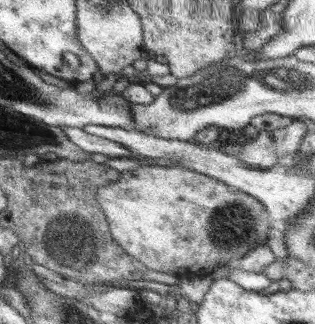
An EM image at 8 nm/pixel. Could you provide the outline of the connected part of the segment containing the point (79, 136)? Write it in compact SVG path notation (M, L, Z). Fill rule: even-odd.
M64 127L62 129L74 145L77 145L80 149L84 149L88 153L100 153L100 155L107 155L109 158L138 157L129 149L126 149L126 147L120 145L120 143L100 137L94 131L84 131L82 128L72 127Z

